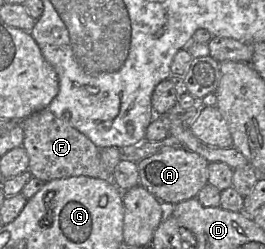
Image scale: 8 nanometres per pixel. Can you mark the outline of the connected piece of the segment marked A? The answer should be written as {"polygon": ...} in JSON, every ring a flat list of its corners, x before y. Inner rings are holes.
{"polygon":[[186,148,168,149,138,162,139,184,157,197,166,207,196,198,208,184,209,162]]}

